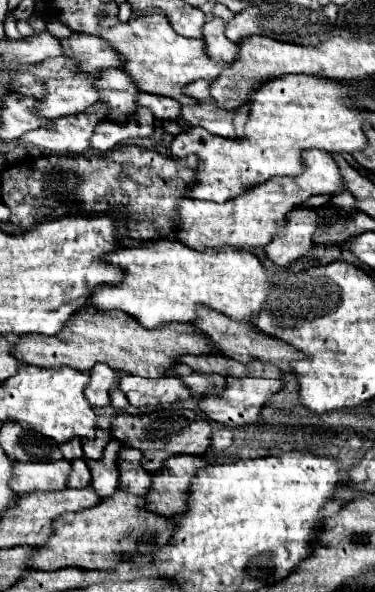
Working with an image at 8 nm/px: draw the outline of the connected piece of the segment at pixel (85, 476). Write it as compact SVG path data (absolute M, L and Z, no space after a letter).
M85 458L73 460L73 474L71 474L67 486L69 488L83 488L89 484L91 484L91 468L87 466L87 460Z

